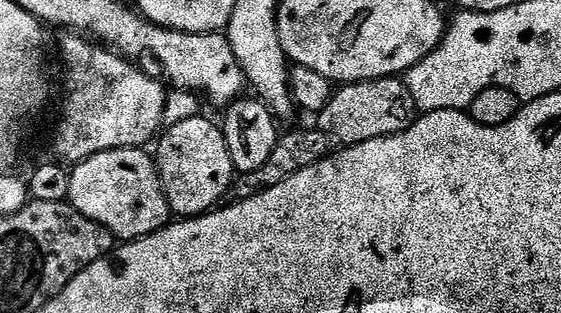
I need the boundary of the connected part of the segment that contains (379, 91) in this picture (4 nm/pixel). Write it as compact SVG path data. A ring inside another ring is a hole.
M400 77L372 78L370 82L351 82L334 89L327 108L316 114L315 126L334 143L347 147L403 132L413 125L417 113L415 100L411 100L411 92Z

